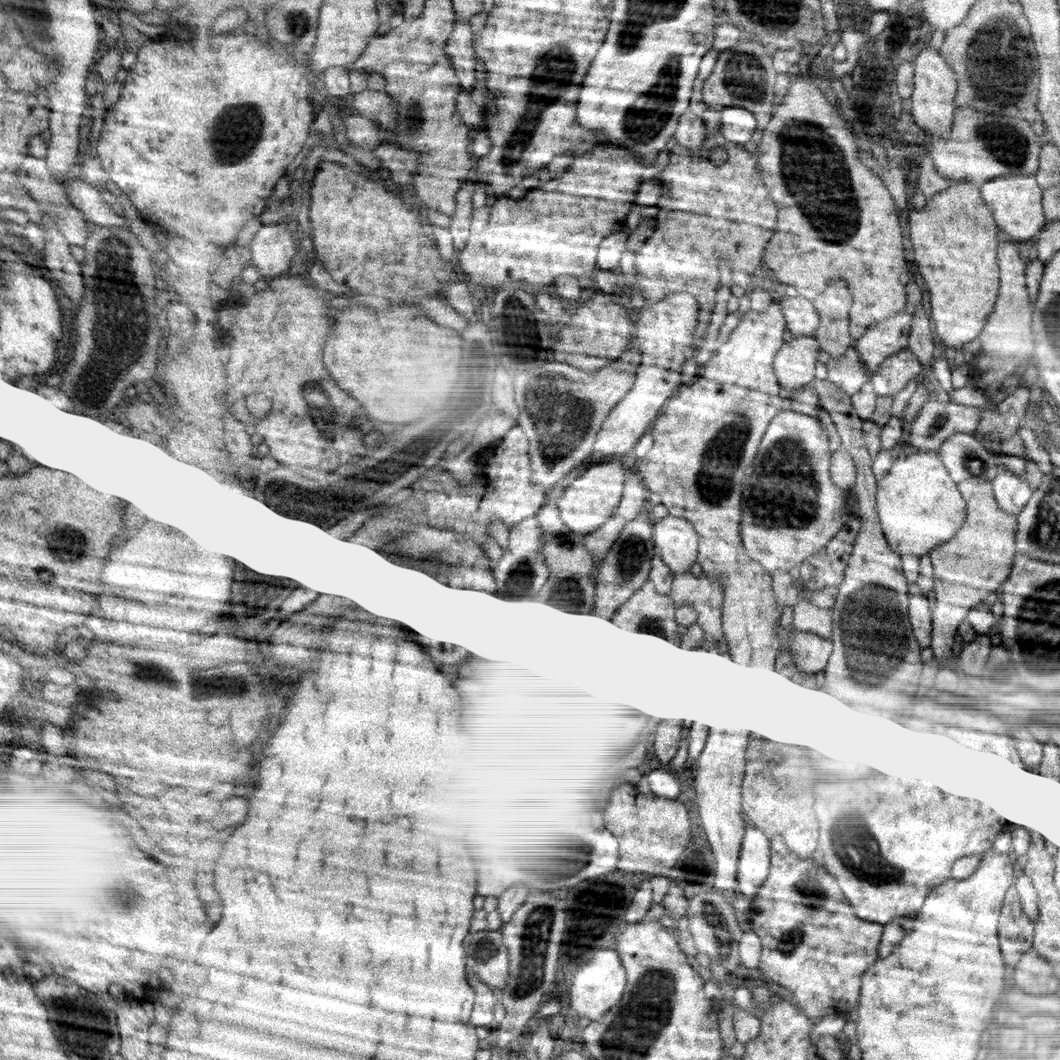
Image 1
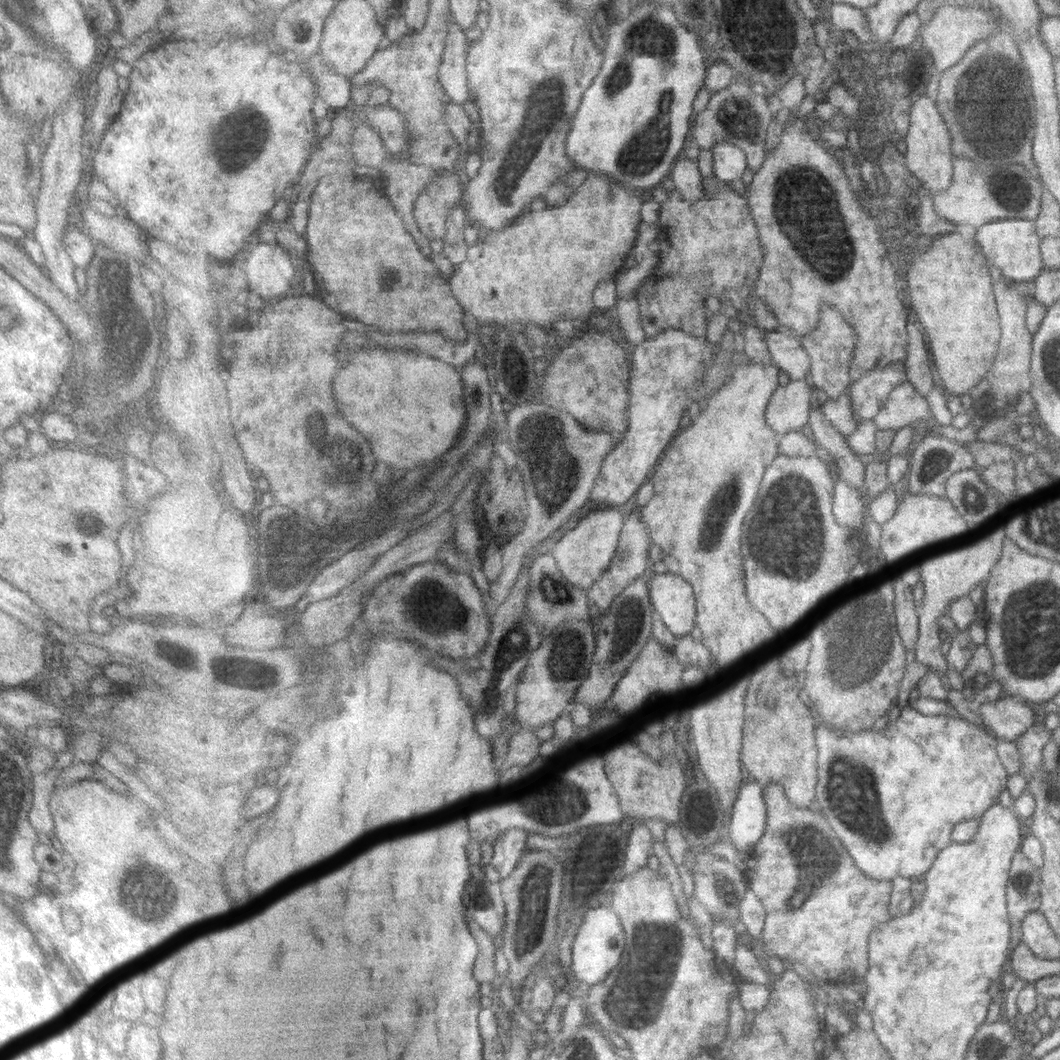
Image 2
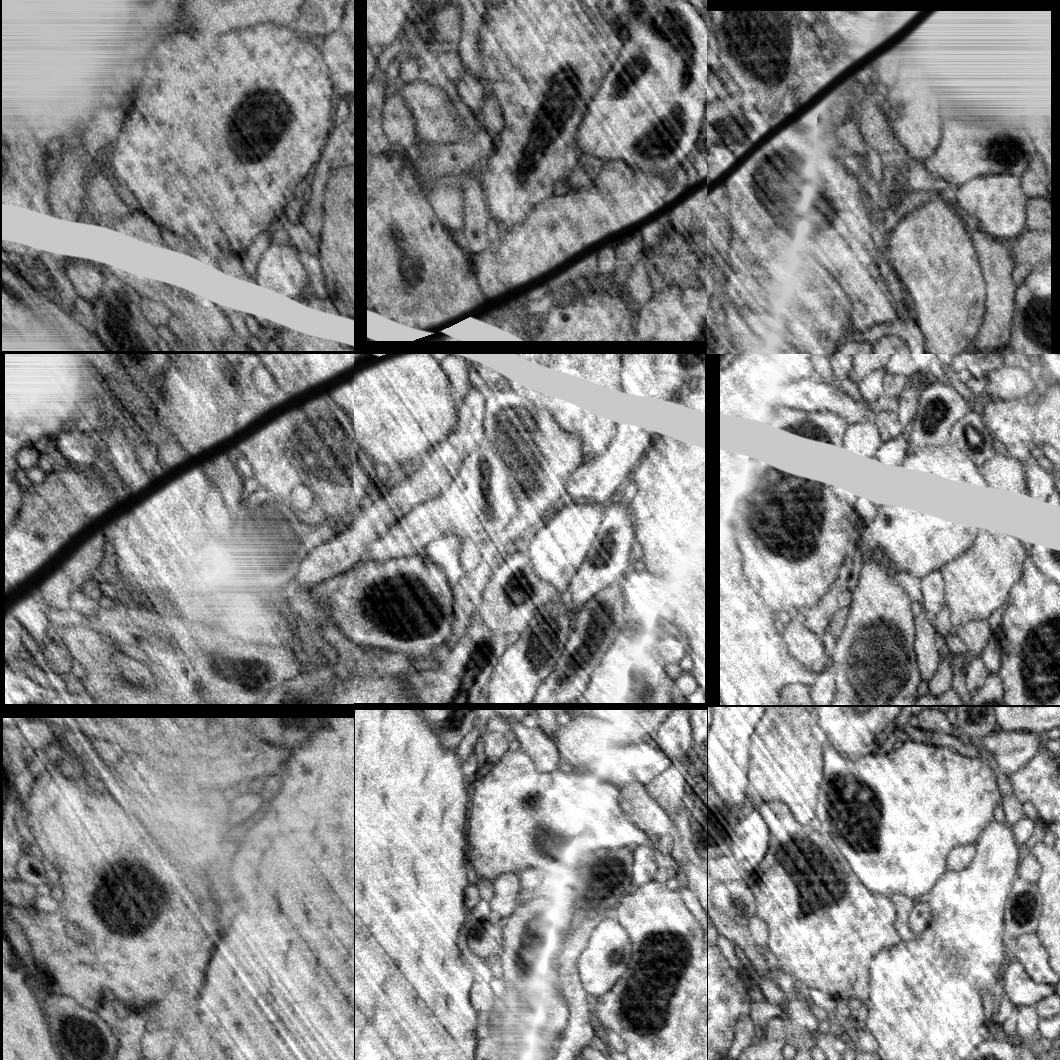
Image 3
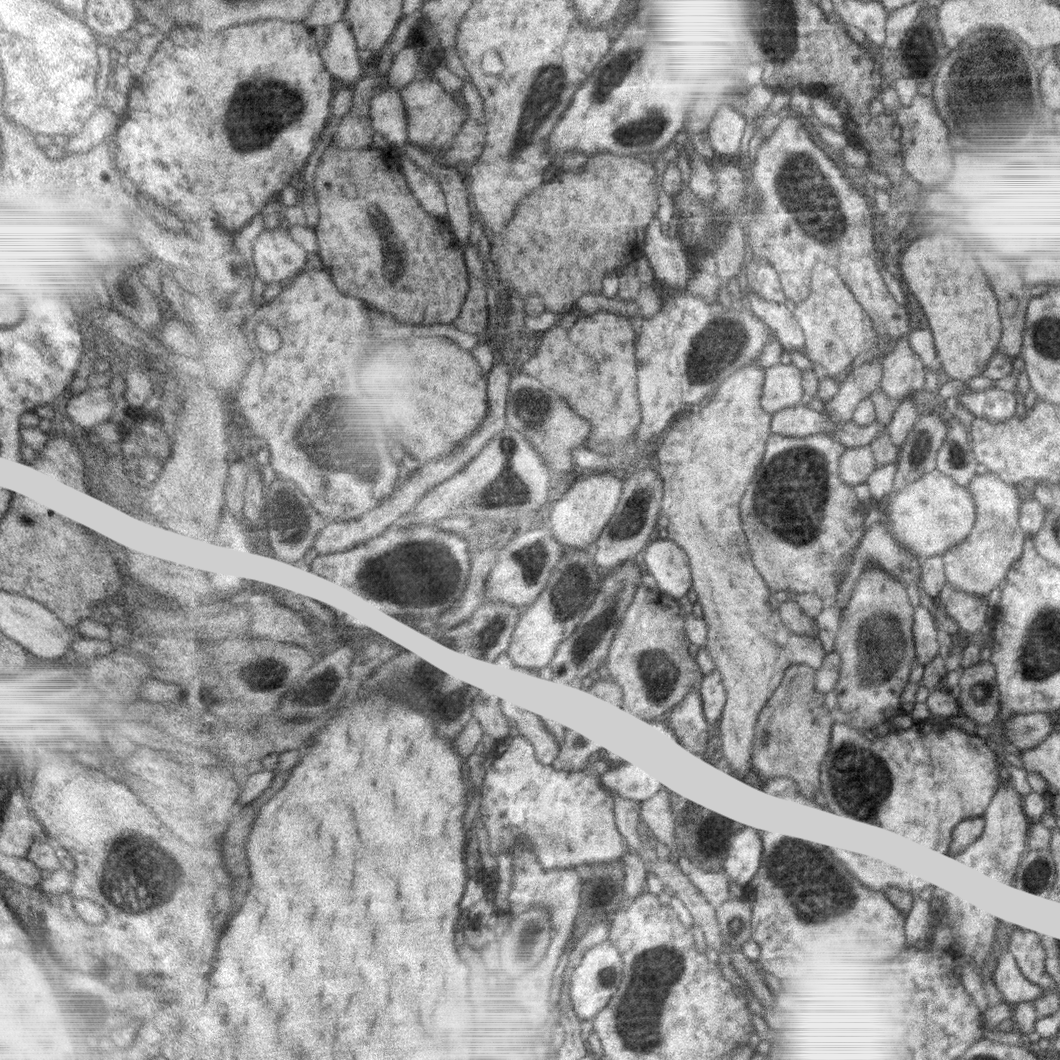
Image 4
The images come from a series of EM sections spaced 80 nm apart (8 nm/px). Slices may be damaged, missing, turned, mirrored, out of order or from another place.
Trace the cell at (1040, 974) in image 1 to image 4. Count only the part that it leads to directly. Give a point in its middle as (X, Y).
(1025, 948)

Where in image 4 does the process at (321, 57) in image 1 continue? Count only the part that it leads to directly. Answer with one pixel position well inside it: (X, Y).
(374, 11)

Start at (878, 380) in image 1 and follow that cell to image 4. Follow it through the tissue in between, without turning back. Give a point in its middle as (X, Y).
(904, 372)

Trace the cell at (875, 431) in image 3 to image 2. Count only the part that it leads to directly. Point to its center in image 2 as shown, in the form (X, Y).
(850, 506)

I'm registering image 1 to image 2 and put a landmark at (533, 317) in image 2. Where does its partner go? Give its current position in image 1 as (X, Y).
(540, 281)

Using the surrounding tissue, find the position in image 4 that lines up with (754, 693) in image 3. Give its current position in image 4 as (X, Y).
(754, 671)

